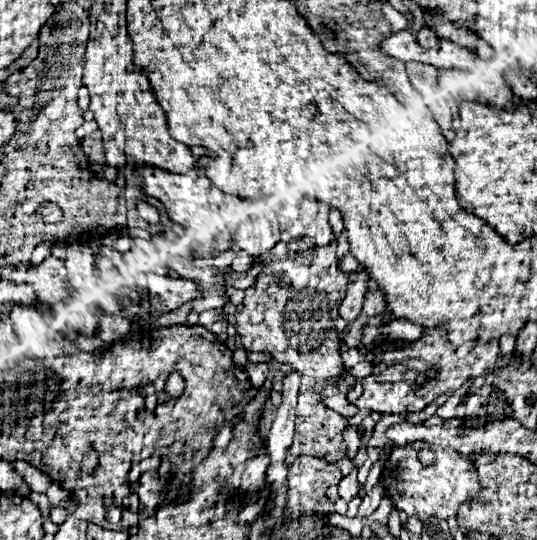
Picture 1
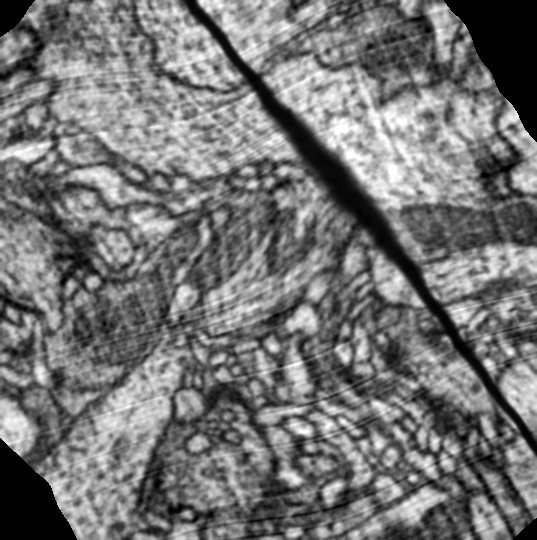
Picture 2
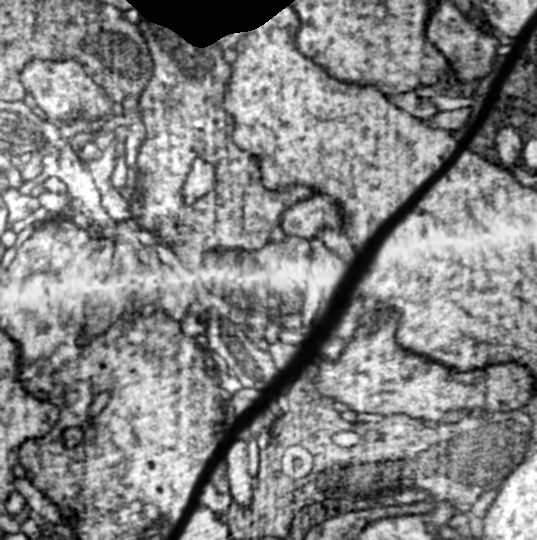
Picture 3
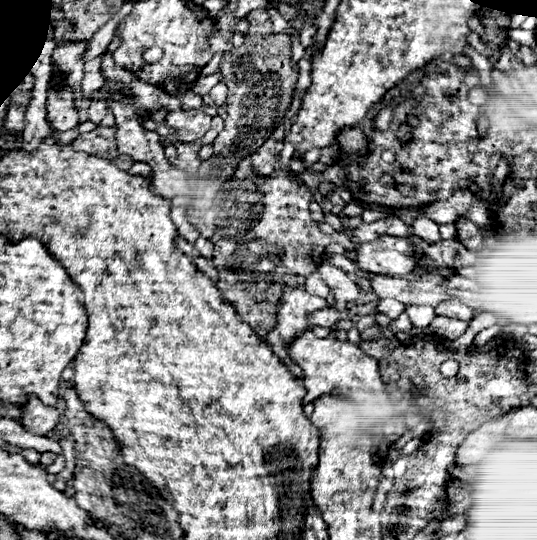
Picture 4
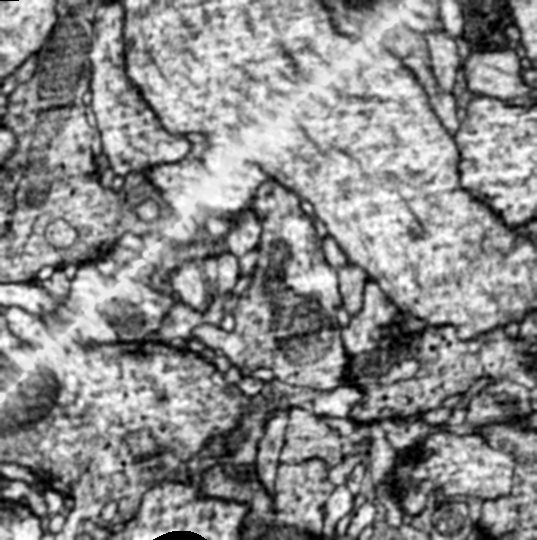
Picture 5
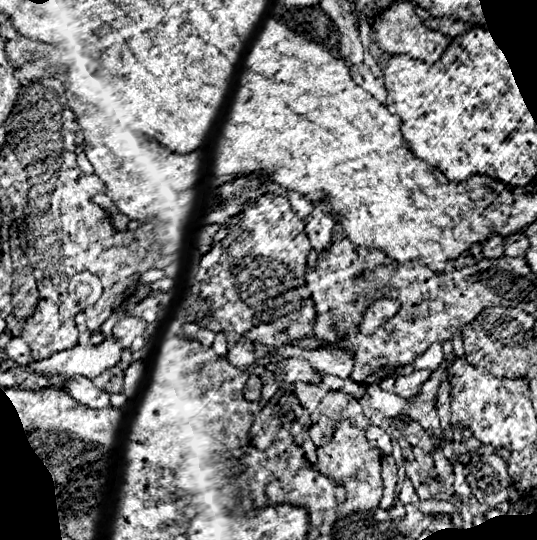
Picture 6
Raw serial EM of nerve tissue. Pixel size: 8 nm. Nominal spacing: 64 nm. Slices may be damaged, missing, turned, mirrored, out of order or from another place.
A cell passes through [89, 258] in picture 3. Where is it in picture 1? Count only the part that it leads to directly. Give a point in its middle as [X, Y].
[309, 478]

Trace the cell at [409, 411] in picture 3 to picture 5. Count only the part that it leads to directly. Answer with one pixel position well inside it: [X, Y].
[133, 137]

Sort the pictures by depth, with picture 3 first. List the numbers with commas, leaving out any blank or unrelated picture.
3, 6, 5, 1, 4, 2

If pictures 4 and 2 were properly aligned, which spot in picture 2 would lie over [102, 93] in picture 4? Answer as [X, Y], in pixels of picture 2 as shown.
[22, 176]

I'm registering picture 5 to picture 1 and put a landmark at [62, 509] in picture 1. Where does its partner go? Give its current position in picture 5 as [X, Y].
[61, 515]

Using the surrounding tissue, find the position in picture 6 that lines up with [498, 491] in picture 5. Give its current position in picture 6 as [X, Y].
[525, 435]

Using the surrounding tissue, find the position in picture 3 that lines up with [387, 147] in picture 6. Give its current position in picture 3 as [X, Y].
[347, 111]

